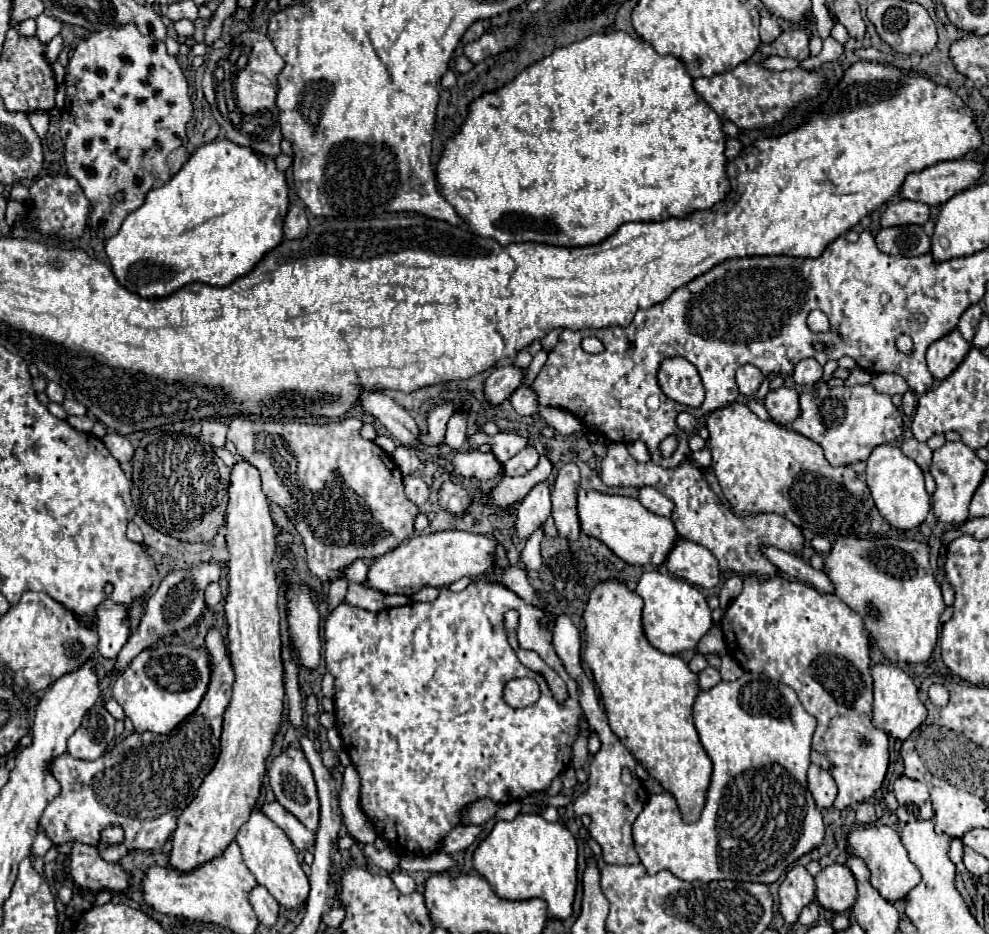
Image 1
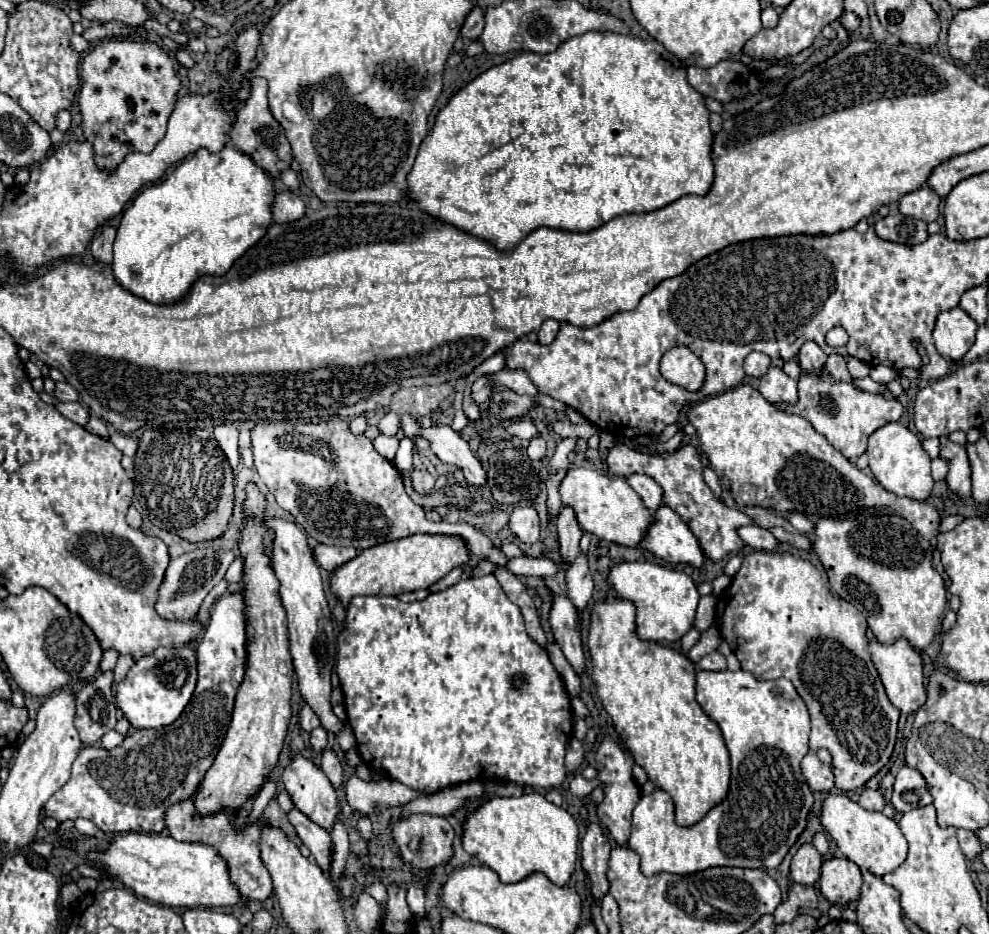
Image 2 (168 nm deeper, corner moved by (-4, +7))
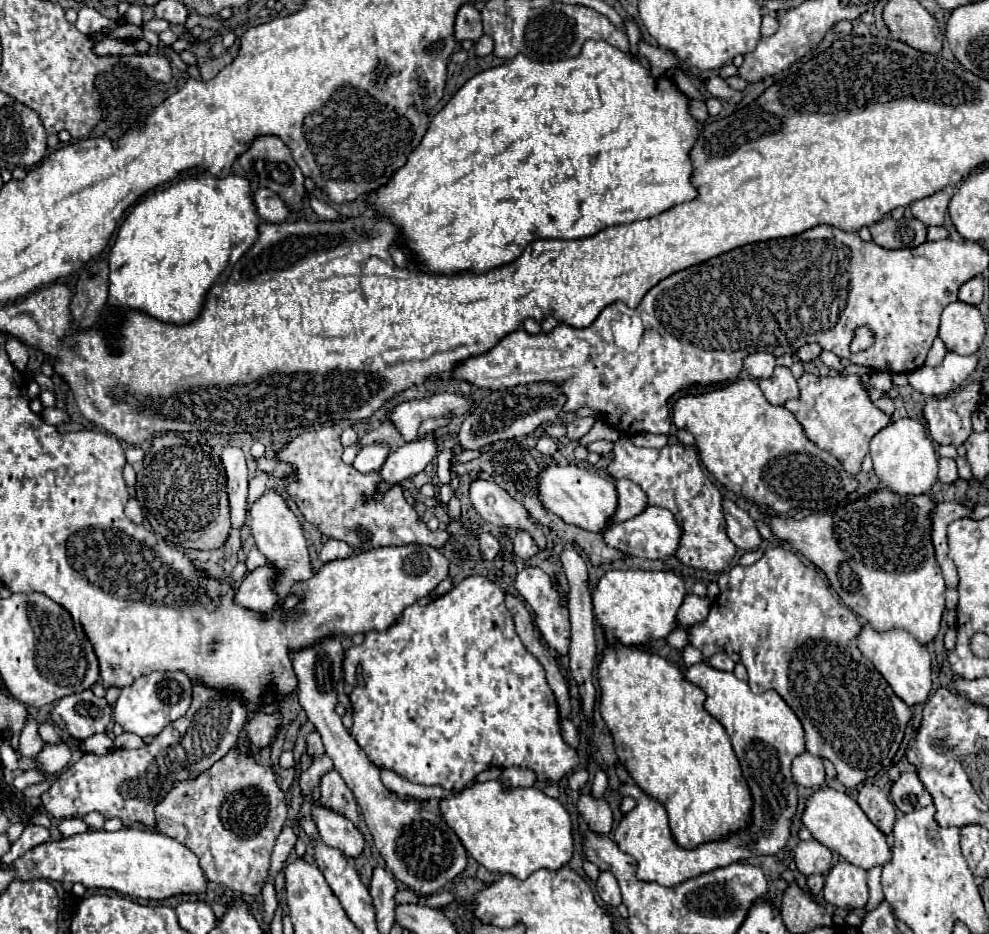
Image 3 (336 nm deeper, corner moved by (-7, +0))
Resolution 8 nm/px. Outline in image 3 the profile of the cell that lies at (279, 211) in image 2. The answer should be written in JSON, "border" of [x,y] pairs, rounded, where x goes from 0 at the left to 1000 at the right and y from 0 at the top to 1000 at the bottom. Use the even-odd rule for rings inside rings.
{"border":[[[272,201],[260,203],[256,208],[256,214],[258,214],[258,221],[260,221],[260,227],[262,227],[264,236],[268,236],[268,238],[282,240],[282,238],[288,238],[294,229],[292,221],[278,206],[274,206]]]}

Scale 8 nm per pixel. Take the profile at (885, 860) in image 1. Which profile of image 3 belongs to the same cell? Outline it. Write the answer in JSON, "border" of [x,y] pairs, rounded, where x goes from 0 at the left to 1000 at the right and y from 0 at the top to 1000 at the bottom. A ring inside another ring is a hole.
{"border":[[[828,844],[818,857],[812,869],[812,882],[818,887],[824,899],[834,904],[838,910],[848,912],[856,923],[881,931],[883,927],[895,927],[901,923],[903,914],[897,904],[897,895],[877,876],[869,861],[854,848],[842,844]]]}

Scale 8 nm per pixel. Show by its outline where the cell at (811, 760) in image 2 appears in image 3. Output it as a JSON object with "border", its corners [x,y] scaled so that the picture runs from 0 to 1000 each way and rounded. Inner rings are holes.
{"border":[[[812,805],[802,814],[802,835],[814,844],[828,844],[834,837],[834,824],[828,809]]]}

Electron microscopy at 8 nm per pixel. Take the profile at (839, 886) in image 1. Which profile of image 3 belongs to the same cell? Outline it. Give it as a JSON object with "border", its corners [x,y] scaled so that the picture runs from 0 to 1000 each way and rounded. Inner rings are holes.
{"border":[[[858,923],[844,925],[834,938],[834,964],[846,972],[873,972],[879,964],[877,931]]]}

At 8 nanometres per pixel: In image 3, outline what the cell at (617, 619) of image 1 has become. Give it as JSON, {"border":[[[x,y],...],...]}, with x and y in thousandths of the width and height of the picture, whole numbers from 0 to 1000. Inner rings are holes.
{"border":[[[624,685],[618,687],[604,715],[608,737],[606,760],[620,786],[628,818],[650,848],[672,863],[683,901],[691,908],[703,908],[717,899],[727,899],[735,895],[735,891],[743,891],[743,887],[751,887],[759,869],[759,850],[755,848],[755,837],[751,835],[747,814],[739,801],[733,779],[711,758],[713,741],[699,732],[689,715],[678,707],[668,707],[670,704],[664,700],[634,694]]]}

